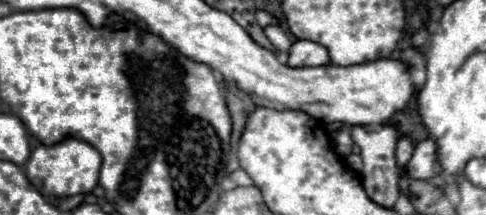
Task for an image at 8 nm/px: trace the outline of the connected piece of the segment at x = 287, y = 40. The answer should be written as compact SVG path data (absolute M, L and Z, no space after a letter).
M274 24L266 26L266 28L264 28L264 34L266 34L268 40L276 46L276 50L288 52L288 48L290 48L290 44L292 44L292 38L290 38L288 34L284 34L278 26L274 26Z

